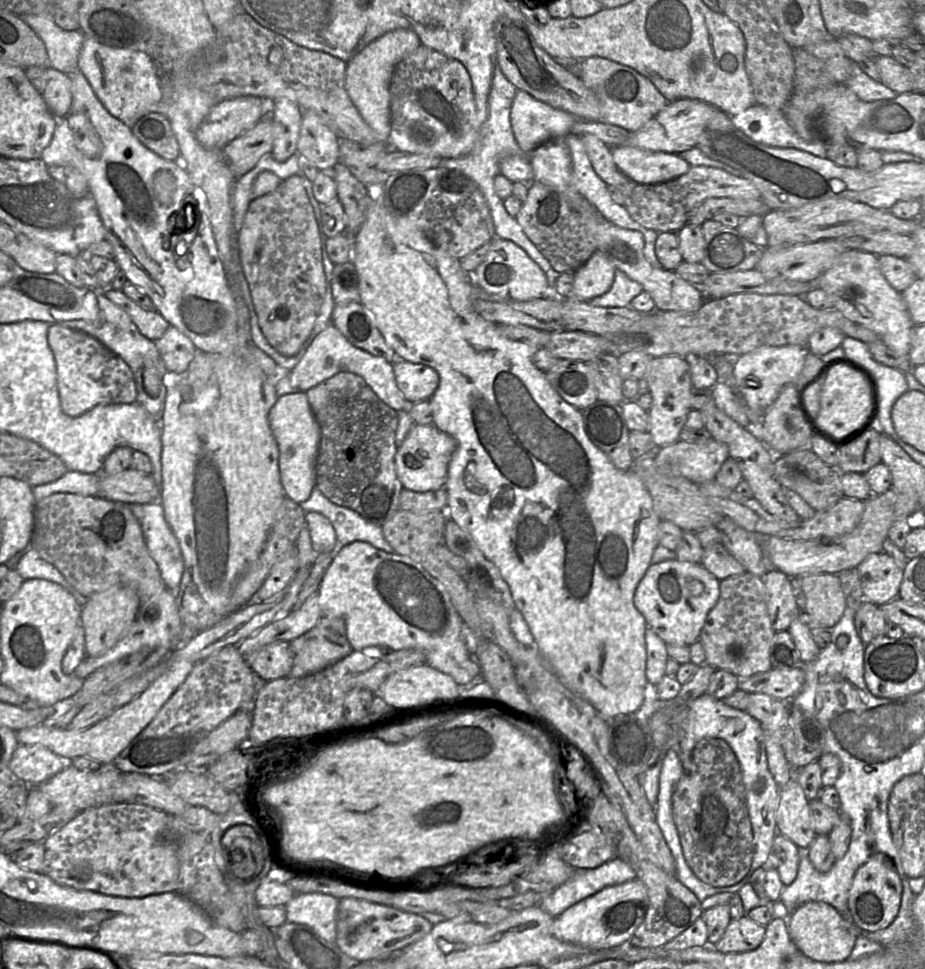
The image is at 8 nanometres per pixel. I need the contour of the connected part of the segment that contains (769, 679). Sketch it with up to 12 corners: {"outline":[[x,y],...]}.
{"outline":[[801,666],[739,678],[738,688],[792,700],[805,684]]}

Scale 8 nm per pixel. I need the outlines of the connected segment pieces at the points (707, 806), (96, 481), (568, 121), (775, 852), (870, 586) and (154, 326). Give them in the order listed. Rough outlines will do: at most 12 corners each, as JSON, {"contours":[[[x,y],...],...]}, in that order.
{"contours":[[[704,738],[673,792],[685,861],[725,887],[753,859],[741,767]],[[68,471],[32,488],[35,505],[55,493],[100,496],[100,474]],[[522,90],[510,117],[525,153],[579,120]],[[777,833],[771,862],[784,886],[796,878],[800,848]],[[883,551],[857,571],[865,601],[898,597],[904,569]],[[104,288],[139,332],[158,340],[170,326],[158,311],[141,307],[121,290]]]}

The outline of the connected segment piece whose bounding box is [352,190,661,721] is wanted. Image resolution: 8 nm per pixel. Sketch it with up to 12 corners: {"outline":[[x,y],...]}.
{"outline":[[372,193],[359,302],[434,368],[447,517],[606,721],[644,703],[640,477]]}

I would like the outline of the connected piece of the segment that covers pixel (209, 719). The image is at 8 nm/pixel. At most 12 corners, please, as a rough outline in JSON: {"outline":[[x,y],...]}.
{"outline":[[237,645],[195,663],[111,766],[164,777],[265,682]]}

